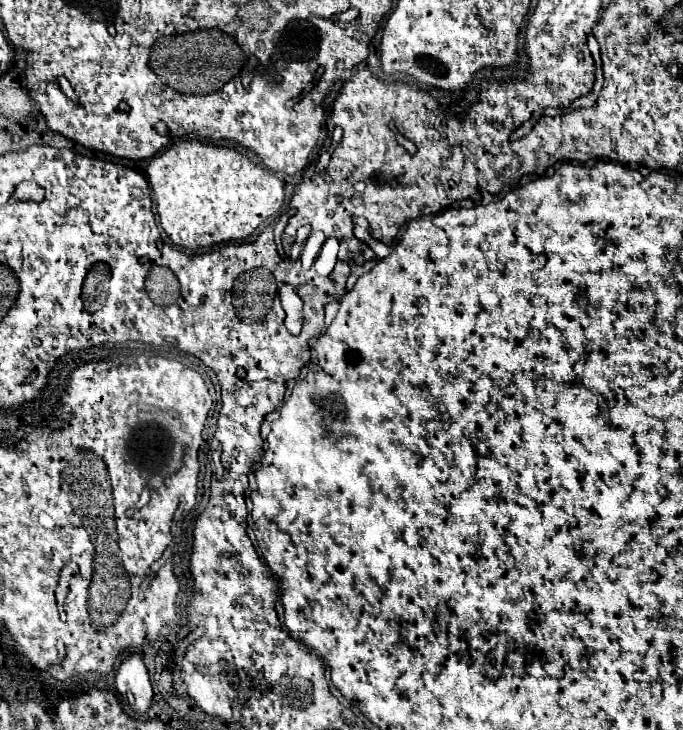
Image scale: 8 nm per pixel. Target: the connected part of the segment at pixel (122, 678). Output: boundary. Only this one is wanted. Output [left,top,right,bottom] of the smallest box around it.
[116,655,152,713]

